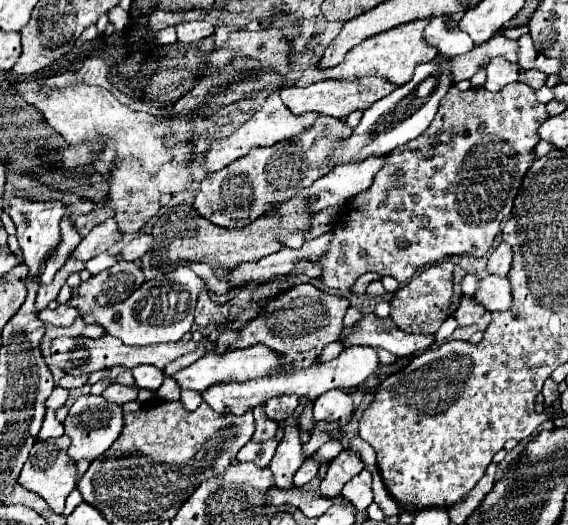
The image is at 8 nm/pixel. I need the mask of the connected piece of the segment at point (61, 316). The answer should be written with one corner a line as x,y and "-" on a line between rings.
59,304
55,310
41,310
39,312
39,320
53,324
53,326
61,326
61,328
69,328
75,320
77,320
77,310
71,308
69,304

